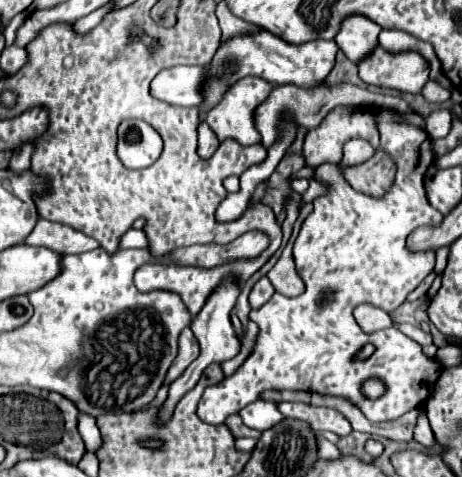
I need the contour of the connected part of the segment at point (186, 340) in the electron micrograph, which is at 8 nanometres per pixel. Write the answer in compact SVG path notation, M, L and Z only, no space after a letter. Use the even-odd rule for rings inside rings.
M186 328L182 334L180 334L180 352L176 356L176 364L172 364L170 372L168 372L168 380L164 384L170 384L174 382L200 354L200 346L198 346L198 340L194 336L194 332L190 328Z

